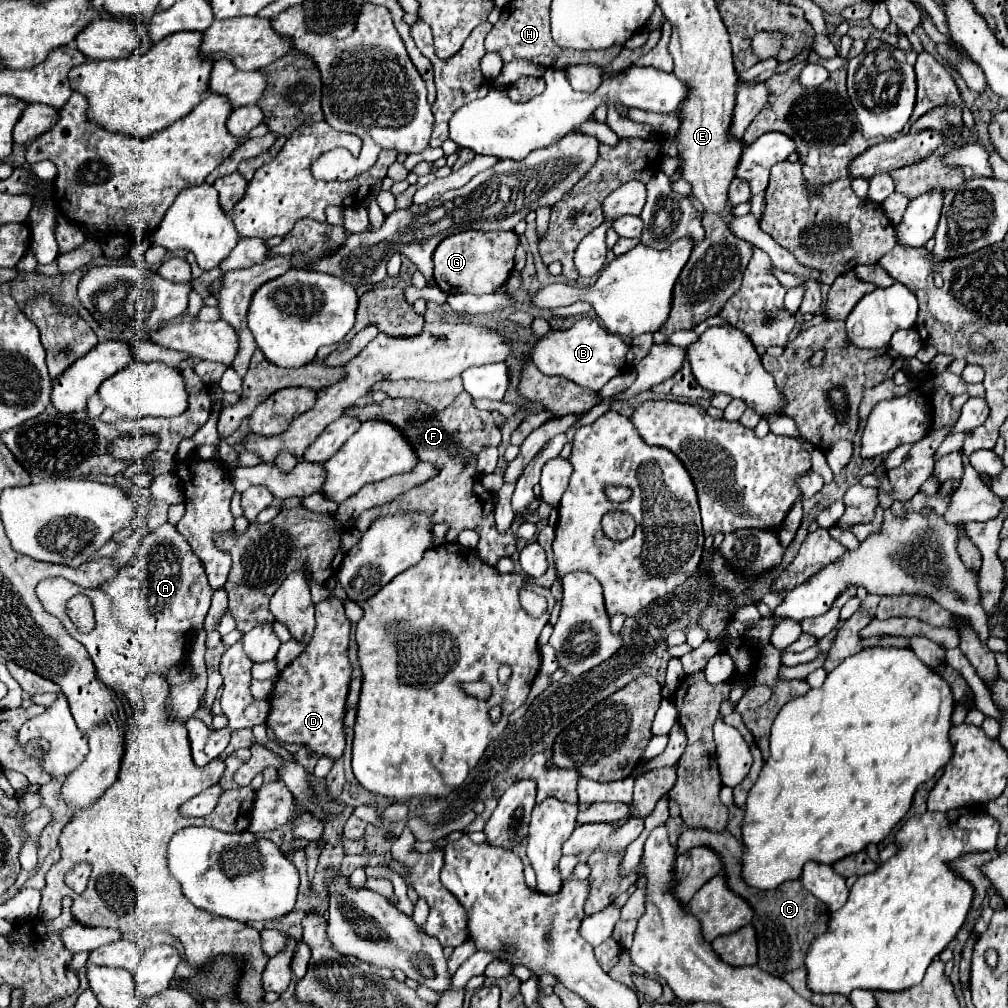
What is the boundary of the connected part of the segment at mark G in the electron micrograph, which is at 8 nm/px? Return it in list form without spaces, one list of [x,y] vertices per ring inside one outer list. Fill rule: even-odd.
[[[462,231],[434,251],[434,281],[444,293],[496,293],[514,269],[518,235],[514,231]]]

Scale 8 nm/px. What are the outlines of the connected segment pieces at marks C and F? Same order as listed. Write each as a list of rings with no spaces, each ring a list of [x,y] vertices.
[[[686,829],[678,837],[678,853],[688,851],[696,845],[710,845],[716,853],[720,853],[724,861],[724,869],[728,875],[728,885],[734,893],[744,897],[752,909],[754,909],[754,919],[752,925],[756,927],[758,935],[758,967],[768,971],[774,977],[782,977],[788,971],[794,971],[798,967],[804,967],[806,953],[812,945],[812,941],[828,931],[828,921],[830,921],[830,909],[818,901],[814,895],[810,895],[802,883],[796,881],[784,881],[776,889],[756,889],[746,885],[742,879],[742,857],[744,857],[744,845],[730,835],[728,831],[722,833],[712,833],[706,829]]]
[[[462,391],[452,405],[448,405],[442,411],[430,409],[426,403],[416,401],[416,399],[386,399],[382,403],[374,403],[368,407],[348,407],[348,415],[356,415],[360,421],[368,419],[382,419],[392,425],[396,425],[404,437],[412,443],[416,449],[420,461],[430,461],[436,463],[440,473],[422,483],[416,485],[414,489],[402,493],[394,501],[382,505],[382,507],[372,507],[356,519],[356,529],[364,533],[370,525],[372,519],[378,519],[380,515],[396,515],[398,511],[402,513],[414,513],[414,511],[424,511],[432,523],[446,523],[448,533],[444,537],[446,543],[458,541],[458,533],[462,529],[472,529],[480,535],[480,559],[484,559],[488,565],[496,565],[500,557],[510,557],[516,551],[516,539],[512,531],[508,533],[498,533],[494,527],[494,495],[488,493],[480,485],[480,475],[474,469],[476,463],[476,453],[488,445],[498,447],[500,443],[500,431],[494,423],[494,417],[490,411],[480,411],[472,405],[472,397]]]

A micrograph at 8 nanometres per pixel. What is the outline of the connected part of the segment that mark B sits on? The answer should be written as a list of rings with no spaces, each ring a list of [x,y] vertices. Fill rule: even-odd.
[[[584,317],[574,323],[574,327],[564,331],[550,331],[546,333],[532,351],[534,365],[544,375],[562,375],[580,387],[588,387],[590,391],[600,391],[612,377],[620,375],[628,369],[626,355],[630,345],[624,343],[618,335],[606,331],[596,319]]]

